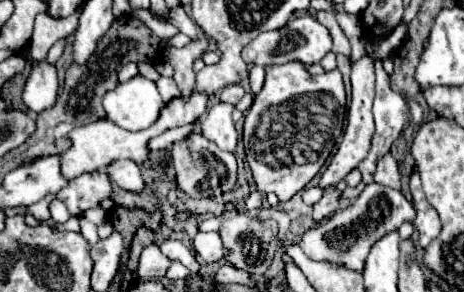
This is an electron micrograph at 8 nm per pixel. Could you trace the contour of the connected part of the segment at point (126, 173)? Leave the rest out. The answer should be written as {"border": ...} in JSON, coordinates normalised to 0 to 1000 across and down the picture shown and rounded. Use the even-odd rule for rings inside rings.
{"border":[[[248,548],[226,575],[226,589],[265,651],[304,658],[308,644],[308,603],[300,589],[300,568],[287,548]]]}

